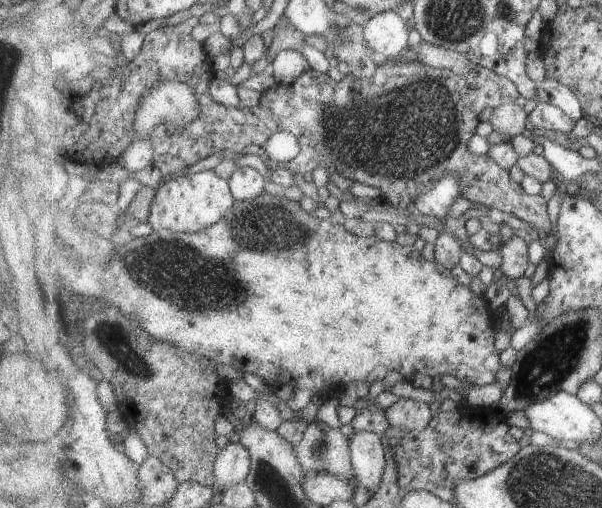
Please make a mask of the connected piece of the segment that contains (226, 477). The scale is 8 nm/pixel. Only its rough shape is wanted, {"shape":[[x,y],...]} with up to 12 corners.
{"shape":[[229,443],[216,458],[223,491],[244,483],[252,469],[248,448]]}

